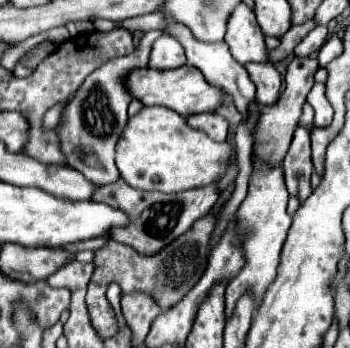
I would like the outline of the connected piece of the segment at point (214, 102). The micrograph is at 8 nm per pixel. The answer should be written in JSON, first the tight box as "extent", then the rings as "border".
{"extent":[127,66,223,118],"border":[[[181,66],[175,70],[153,70],[153,68],[143,68],[143,70],[133,70],[127,76],[127,88],[131,90],[133,98],[139,98],[145,106],[165,106],[181,114],[183,118],[199,112],[213,112],[223,104],[223,90],[217,86],[211,86],[199,70],[193,66]]]}

